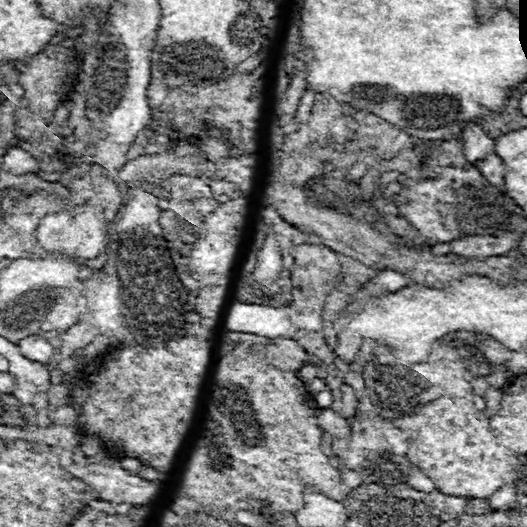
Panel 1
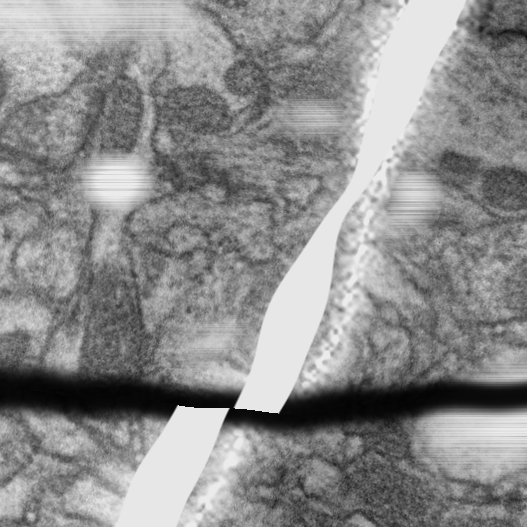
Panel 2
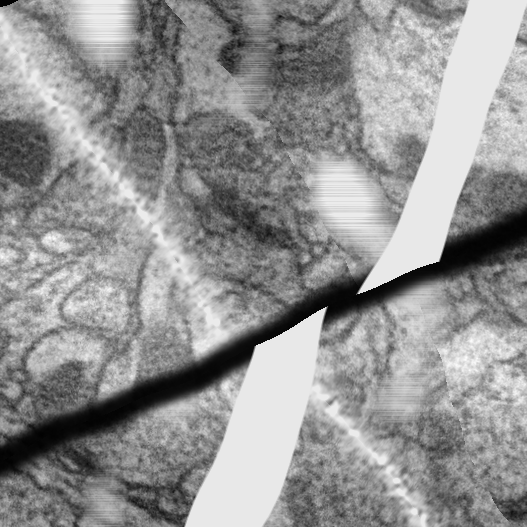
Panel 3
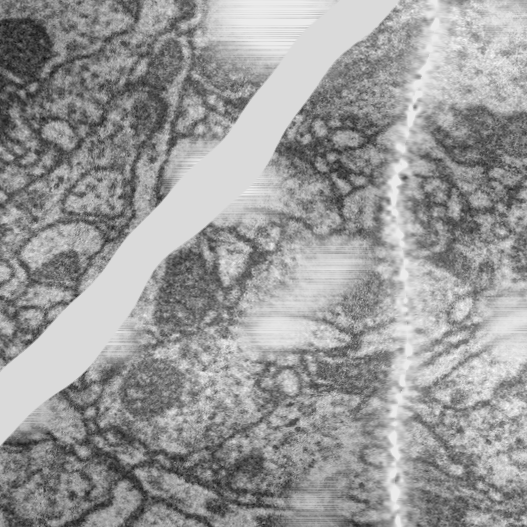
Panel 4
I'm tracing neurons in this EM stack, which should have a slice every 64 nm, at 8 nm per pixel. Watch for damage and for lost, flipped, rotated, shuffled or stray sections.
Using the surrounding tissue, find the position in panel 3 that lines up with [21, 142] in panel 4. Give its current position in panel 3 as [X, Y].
[21, 248]

